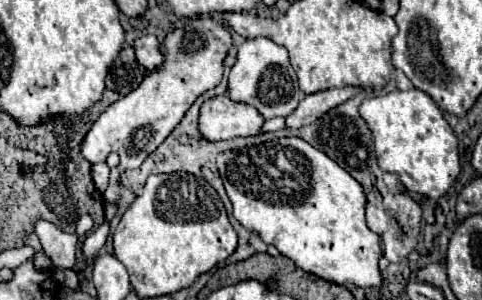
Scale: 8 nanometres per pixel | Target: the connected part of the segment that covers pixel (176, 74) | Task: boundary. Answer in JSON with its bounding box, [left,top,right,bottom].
[83,19,231,205]

